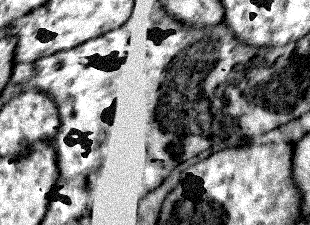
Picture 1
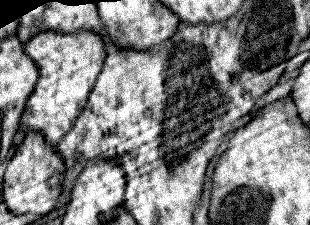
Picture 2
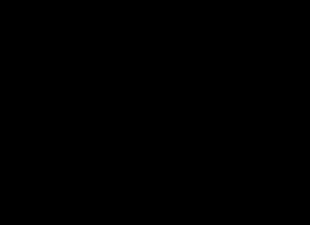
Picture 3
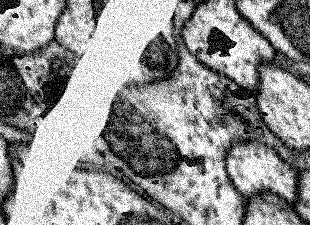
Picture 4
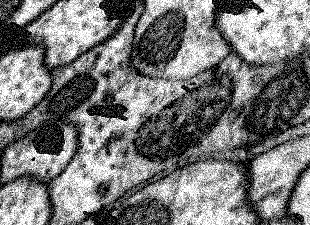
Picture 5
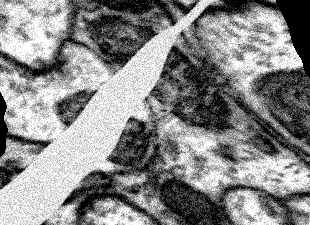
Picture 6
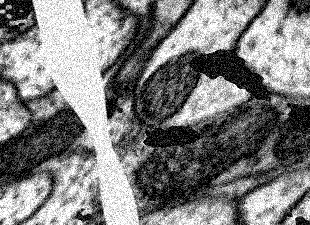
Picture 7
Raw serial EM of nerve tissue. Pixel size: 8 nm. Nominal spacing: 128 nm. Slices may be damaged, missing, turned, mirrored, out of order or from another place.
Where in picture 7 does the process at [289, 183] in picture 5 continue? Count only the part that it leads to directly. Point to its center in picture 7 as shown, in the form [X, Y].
[263, 209]

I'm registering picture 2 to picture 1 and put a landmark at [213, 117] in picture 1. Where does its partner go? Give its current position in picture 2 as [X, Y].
[222, 98]

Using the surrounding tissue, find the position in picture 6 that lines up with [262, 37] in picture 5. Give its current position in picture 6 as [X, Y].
[35, 12]

